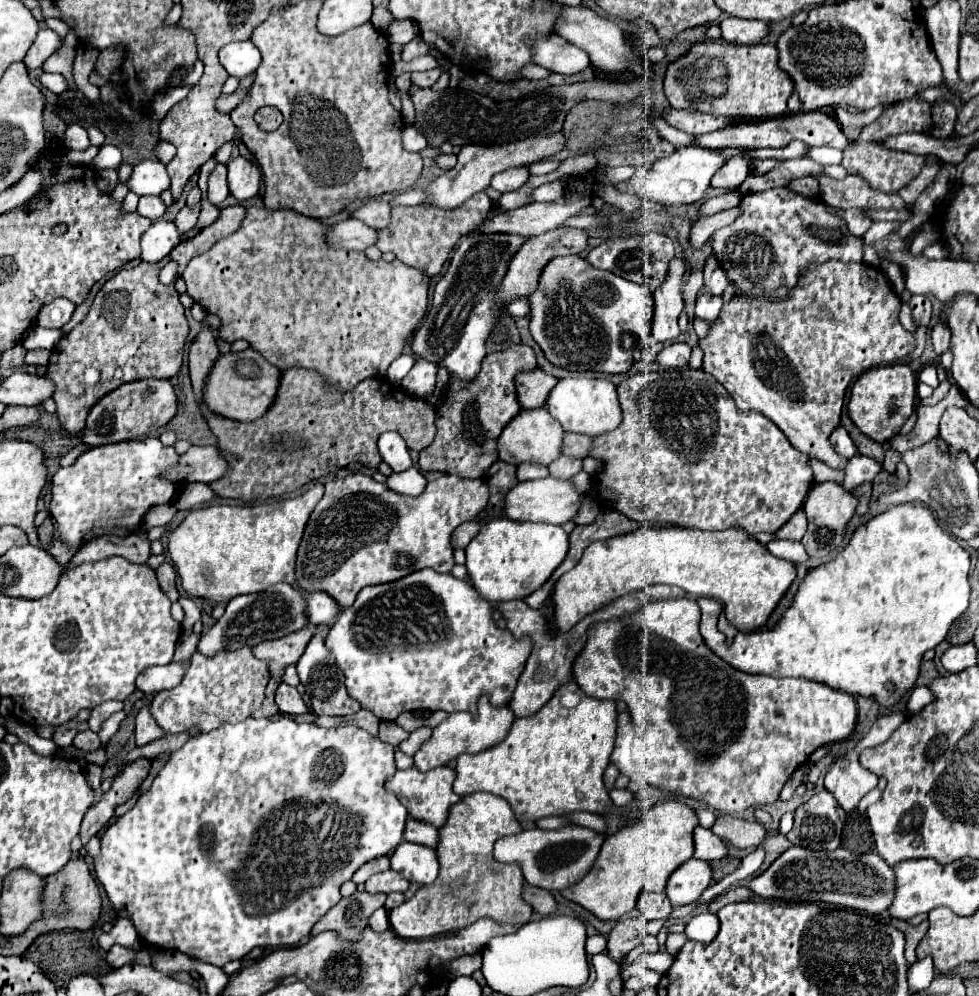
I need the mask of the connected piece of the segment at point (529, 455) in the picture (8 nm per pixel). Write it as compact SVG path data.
M522 408L498 438L498 458L514 466L518 466L520 462L534 462L548 466L562 454L562 436L564 430L558 424L558 420L552 418L548 408L536 408L534 412L526 412L526 408Z

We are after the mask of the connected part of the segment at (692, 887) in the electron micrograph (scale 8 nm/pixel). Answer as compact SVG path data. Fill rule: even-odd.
M690 858L688 862L678 866L670 874L664 892L670 900L670 904L686 906L686 904L692 904L700 898L700 894L708 888L710 880L712 880L710 864L704 860Z

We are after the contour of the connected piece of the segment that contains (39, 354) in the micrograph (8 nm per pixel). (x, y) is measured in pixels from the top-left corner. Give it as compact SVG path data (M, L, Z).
M32 350L26 354L26 364L32 364L32 366L48 364L48 358L50 358L50 350Z

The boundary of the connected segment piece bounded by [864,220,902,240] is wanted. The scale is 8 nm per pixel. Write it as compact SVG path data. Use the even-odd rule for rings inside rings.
M882 220L882 222L874 222L870 226L870 230L864 234L868 240L874 240L874 238L884 238L886 234L890 232L896 232L898 228L902 226L902 222L890 222L890 220Z

